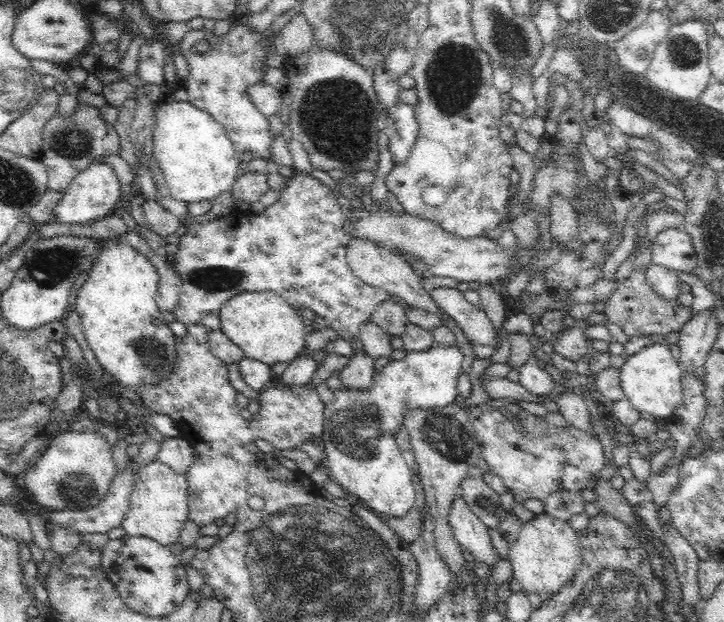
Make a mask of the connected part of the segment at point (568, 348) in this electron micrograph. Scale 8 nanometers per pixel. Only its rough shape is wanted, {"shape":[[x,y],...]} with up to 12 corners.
{"shape":[[583,322],[549,337],[553,351],[576,363],[586,352]]}

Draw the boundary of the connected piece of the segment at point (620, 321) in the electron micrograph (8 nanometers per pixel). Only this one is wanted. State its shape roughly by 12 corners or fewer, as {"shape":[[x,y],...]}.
{"shape":[[638,266],[604,315],[630,336],[680,330],[691,308],[661,300]]}

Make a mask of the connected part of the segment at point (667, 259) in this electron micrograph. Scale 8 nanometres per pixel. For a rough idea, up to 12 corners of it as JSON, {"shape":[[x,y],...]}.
{"shape":[[666,227],[651,245],[652,264],[692,272],[696,253],[681,227]]}

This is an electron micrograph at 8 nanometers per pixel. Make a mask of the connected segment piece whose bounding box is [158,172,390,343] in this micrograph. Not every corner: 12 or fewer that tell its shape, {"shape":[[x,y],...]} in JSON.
{"shape":[[294,173],[255,215],[190,215],[170,255],[180,323],[243,292],[351,343],[390,299],[347,260],[330,187]]}

